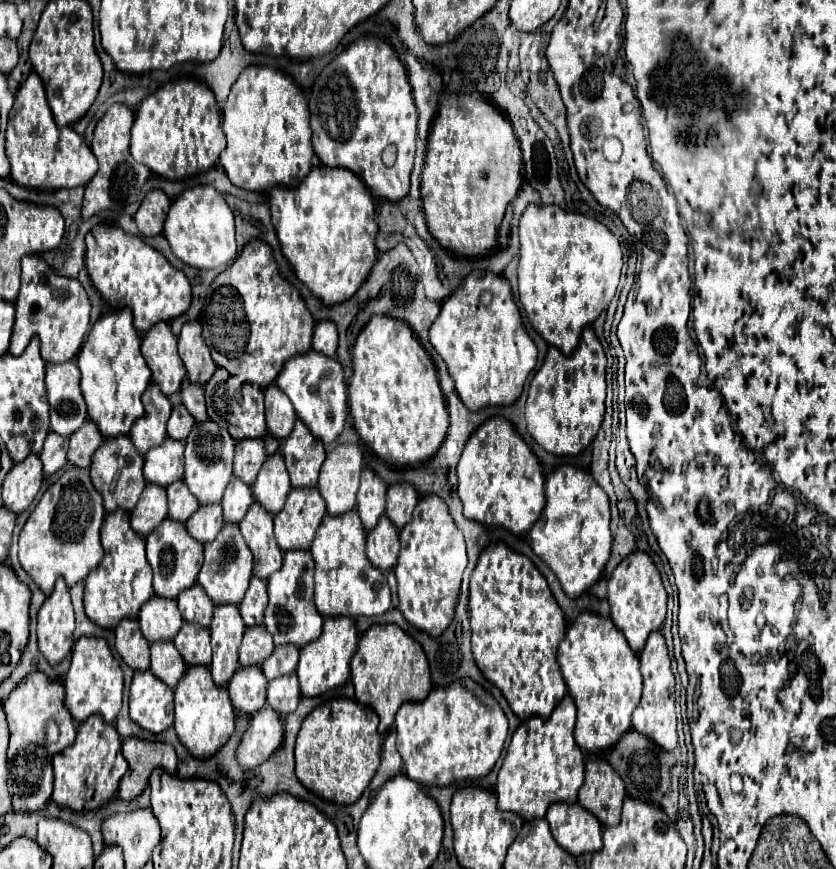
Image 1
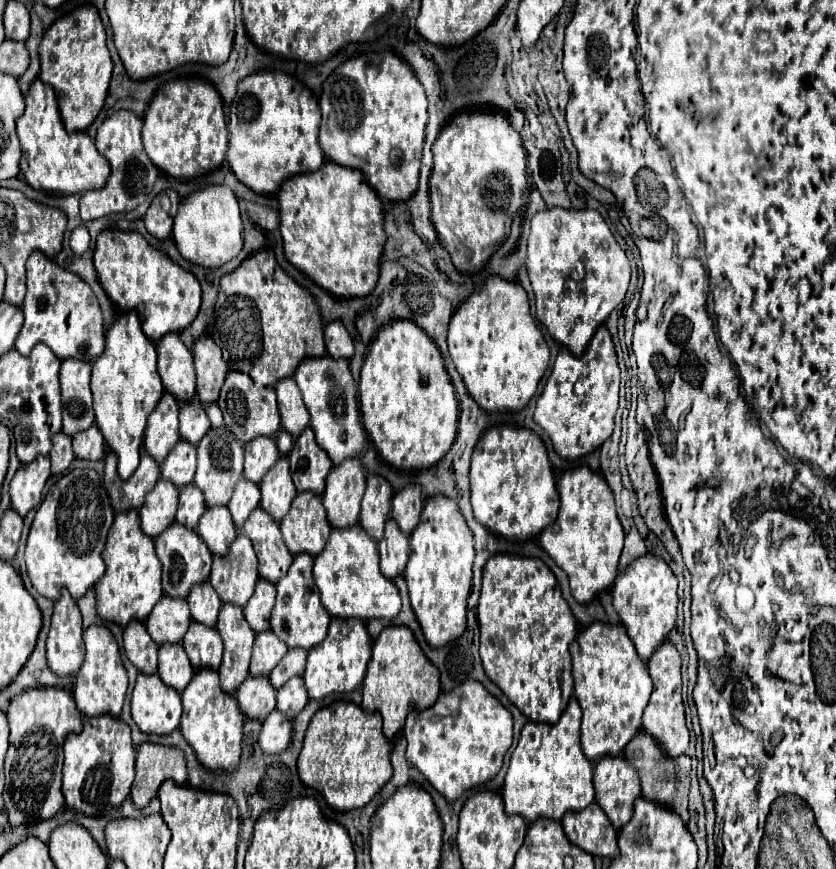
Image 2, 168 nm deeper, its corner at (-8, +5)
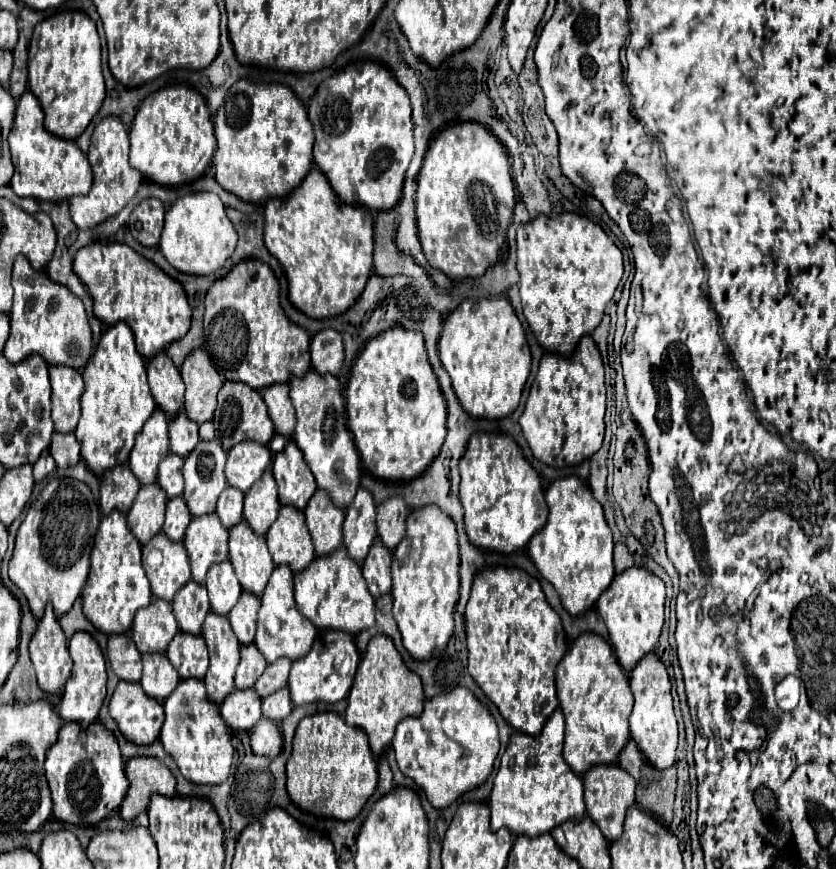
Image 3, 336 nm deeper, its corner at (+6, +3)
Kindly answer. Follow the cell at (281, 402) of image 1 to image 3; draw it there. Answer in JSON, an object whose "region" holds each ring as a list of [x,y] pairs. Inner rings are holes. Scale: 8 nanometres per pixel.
{"region":[[[268,386],[262,392],[262,398],[268,406],[268,414],[274,422],[274,430],[286,438],[290,438],[294,434],[294,422],[296,422],[296,414],[294,414],[294,406],[290,402],[288,396],[290,388],[288,386]]]}

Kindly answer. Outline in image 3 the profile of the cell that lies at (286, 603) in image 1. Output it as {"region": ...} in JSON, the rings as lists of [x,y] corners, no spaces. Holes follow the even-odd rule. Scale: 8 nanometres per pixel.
{"region":[[[276,566],[264,594],[260,596],[262,608],[258,612],[258,632],[256,632],[256,648],[264,654],[268,664],[274,660],[286,656],[290,660],[298,660],[304,654],[308,654],[316,632],[302,614],[298,614],[298,608],[294,606],[294,574],[290,574],[290,566]]]}

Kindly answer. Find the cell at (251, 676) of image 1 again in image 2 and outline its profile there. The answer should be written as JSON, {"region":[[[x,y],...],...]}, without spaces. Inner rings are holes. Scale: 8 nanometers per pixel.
{"region":[[[246,678],[236,690],[240,710],[252,720],[264,720],[276,708],[276,690],[268,678]]]}

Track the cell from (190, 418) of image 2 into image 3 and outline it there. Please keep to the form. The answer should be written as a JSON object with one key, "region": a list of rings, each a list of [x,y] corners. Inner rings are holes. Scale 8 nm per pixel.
{"region":[[[184,412],[176,414],[170,420],[168,434],[170,434],[170,450],[178,456],[190,454],[190,450],[194,450],[194,446],[200,442],[198,424],[190,422],[190,418],[186,418]]]}

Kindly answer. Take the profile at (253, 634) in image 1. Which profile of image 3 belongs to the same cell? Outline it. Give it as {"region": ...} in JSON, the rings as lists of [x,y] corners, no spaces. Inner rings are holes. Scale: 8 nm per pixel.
{"region":[[[246,644],[240,648],[240,664],[236,670],[236,688],[252,688],[254,682],[260,678],[260,674],[266,670],[266,658],[258,654],[258,648],[254,644]]]}

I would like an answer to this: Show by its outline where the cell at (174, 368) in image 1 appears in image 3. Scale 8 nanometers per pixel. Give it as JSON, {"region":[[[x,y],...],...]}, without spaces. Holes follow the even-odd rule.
{"region":[[[164,350],[148,360],[146,370],[152,398],[158,408],[170,418],[176,416],[184,406],[184,382],[180,378],[180,370],[170,362],[170,356]]]}

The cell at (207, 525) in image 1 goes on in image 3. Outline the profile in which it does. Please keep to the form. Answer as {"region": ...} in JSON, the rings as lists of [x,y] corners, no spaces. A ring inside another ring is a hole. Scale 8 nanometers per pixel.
{"region":[[[216,514],[194,516],[186,528],[184,546],[190,556],[192,580],[202,584],[208,568],[228,558],[228,530]]]}

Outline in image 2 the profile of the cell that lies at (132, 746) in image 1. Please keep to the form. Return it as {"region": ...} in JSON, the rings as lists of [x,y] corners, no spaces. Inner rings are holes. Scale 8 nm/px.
{"region":[[[142,744],[136,752],[136,778],[132,784],[132,800],[136,808],[148,806],[164,780],[186,784],[184,754],[176,748],[162,748],[158,744]]]}

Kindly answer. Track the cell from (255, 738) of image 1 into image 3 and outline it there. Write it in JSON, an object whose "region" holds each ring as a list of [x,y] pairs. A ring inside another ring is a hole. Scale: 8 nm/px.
{"region":[[[260,718],[258,724],[250,732],[252,752],[258,756],[274,758],[282,750],[282,734],[276,722],[270,722],[268,718]]]}

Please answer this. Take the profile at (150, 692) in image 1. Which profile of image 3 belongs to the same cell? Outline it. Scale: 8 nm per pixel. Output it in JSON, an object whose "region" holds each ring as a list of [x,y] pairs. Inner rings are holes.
{"region":[[[120,680],[110,698],[110,716],[134,744],[152,744],[164,724],[164,708],[138,682]]]}

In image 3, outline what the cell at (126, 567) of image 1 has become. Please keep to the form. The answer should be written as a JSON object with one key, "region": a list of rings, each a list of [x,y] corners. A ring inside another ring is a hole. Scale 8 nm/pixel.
{"region":[[[114,512],[104,516],[92,548],[92,568],[82,590],[84,616],[104,634],[124,634],[130,630],[134,614],[152,600],[150,582],[140,562],[140,542],[126,526],[126,514]]]}

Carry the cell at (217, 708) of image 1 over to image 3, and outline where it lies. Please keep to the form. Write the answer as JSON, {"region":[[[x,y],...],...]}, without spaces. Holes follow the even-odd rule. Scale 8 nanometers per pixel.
{"region":[[[198,678],[182,680],[164,700],[164,714],[166,720],[160,740],[164,750],[178,764],[182,776],[192,784],[222,784],[230,774],[234,748],[230,742],[230,728],[222,720],[218,704],[208,700],[204,682]]]}

